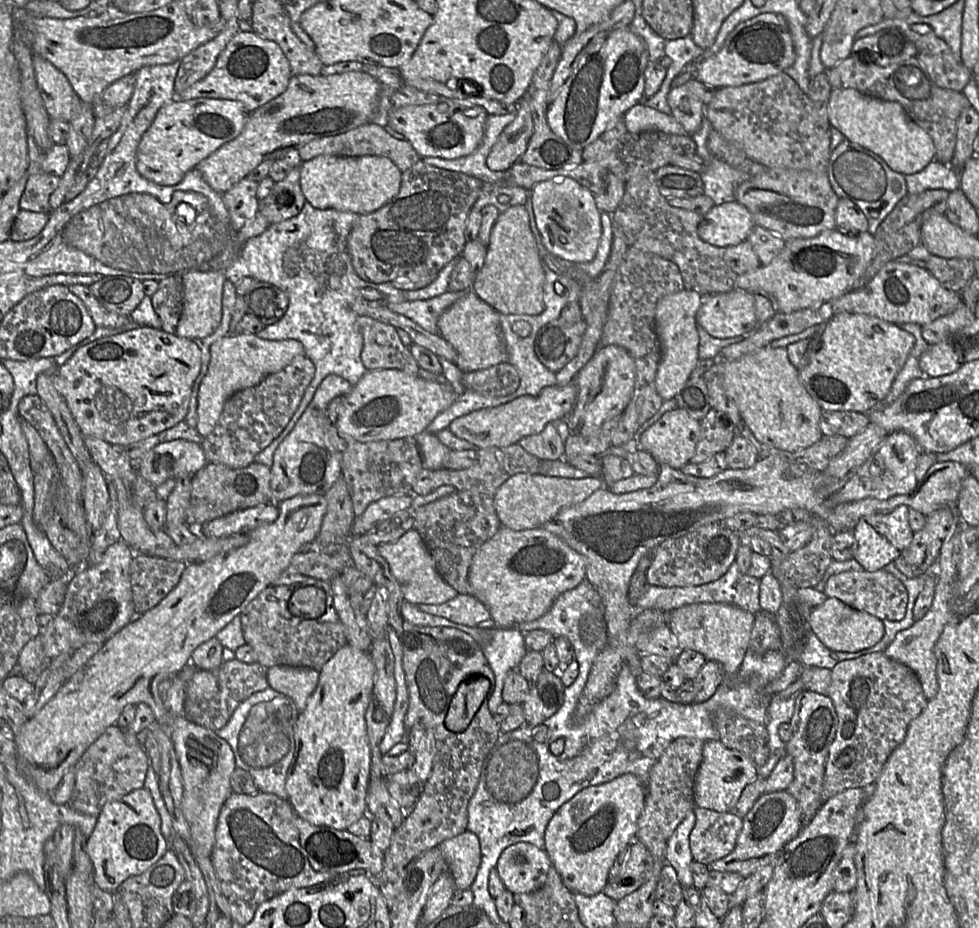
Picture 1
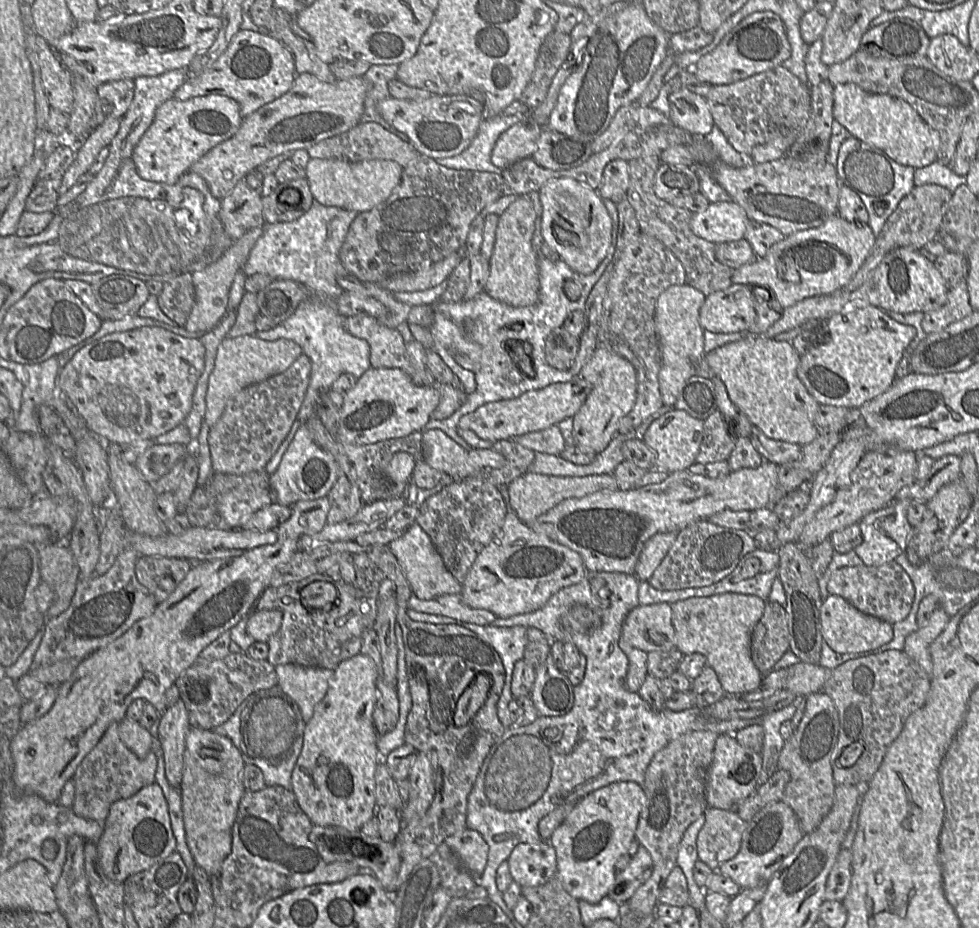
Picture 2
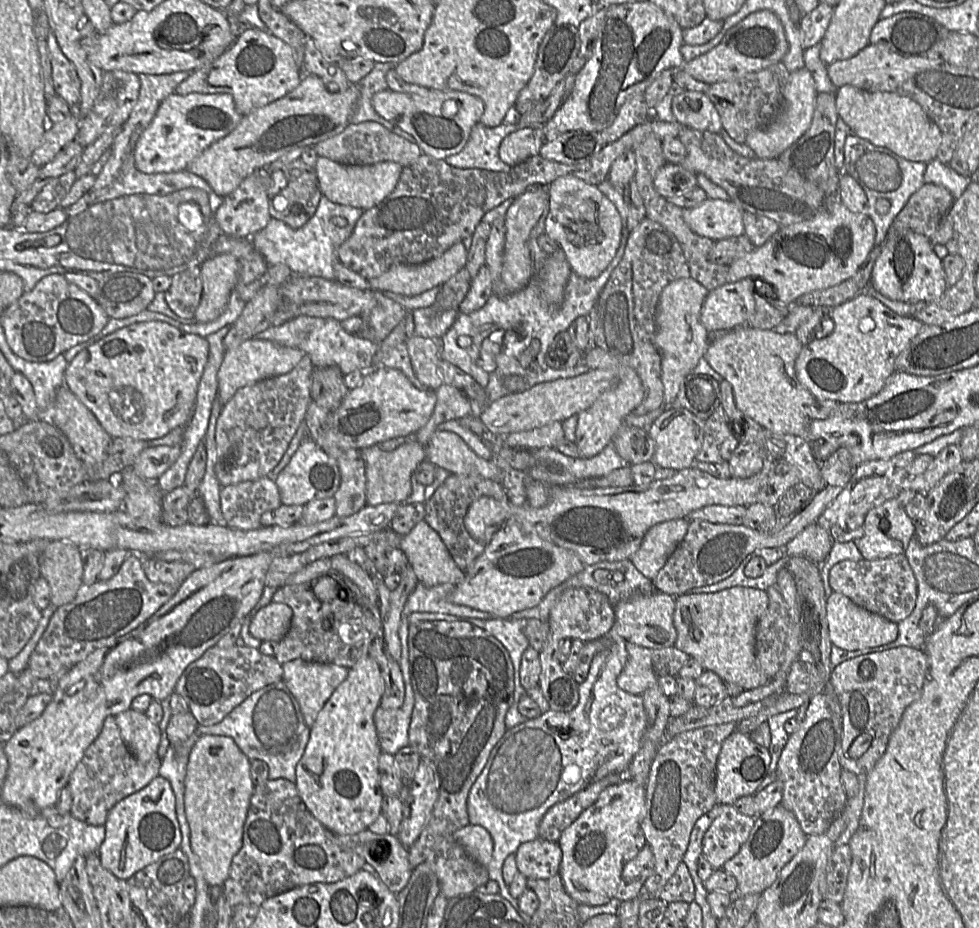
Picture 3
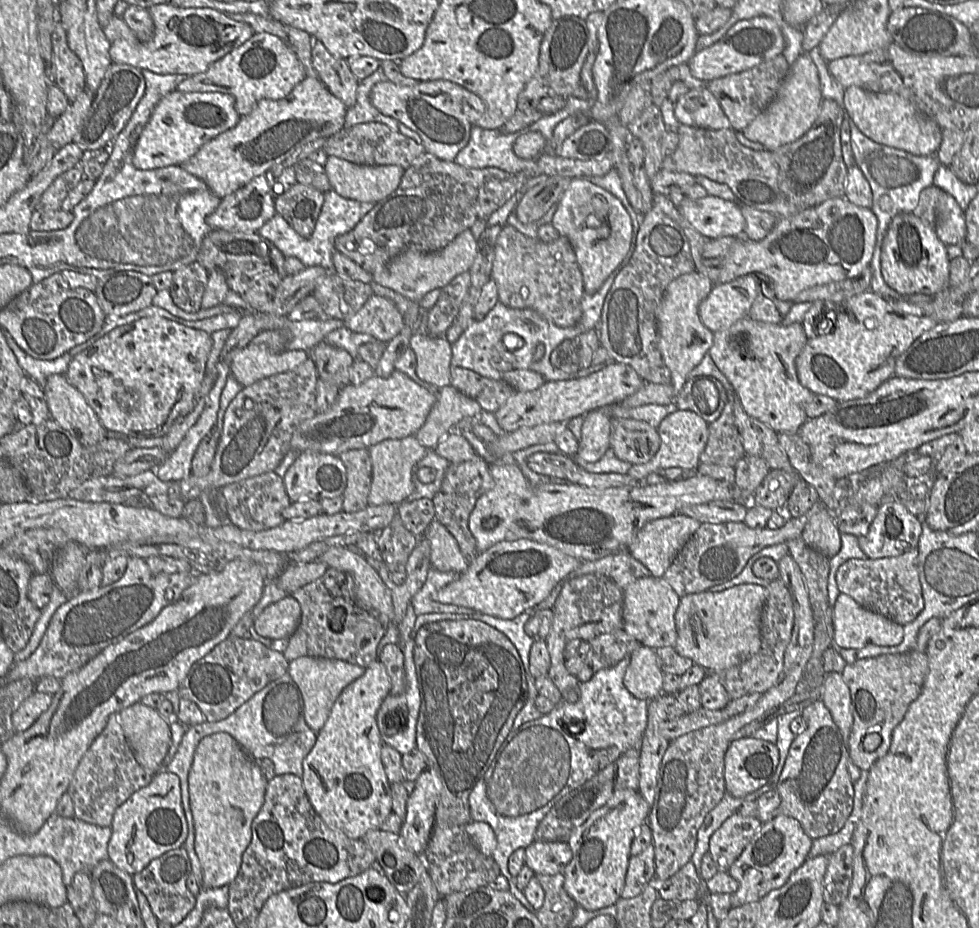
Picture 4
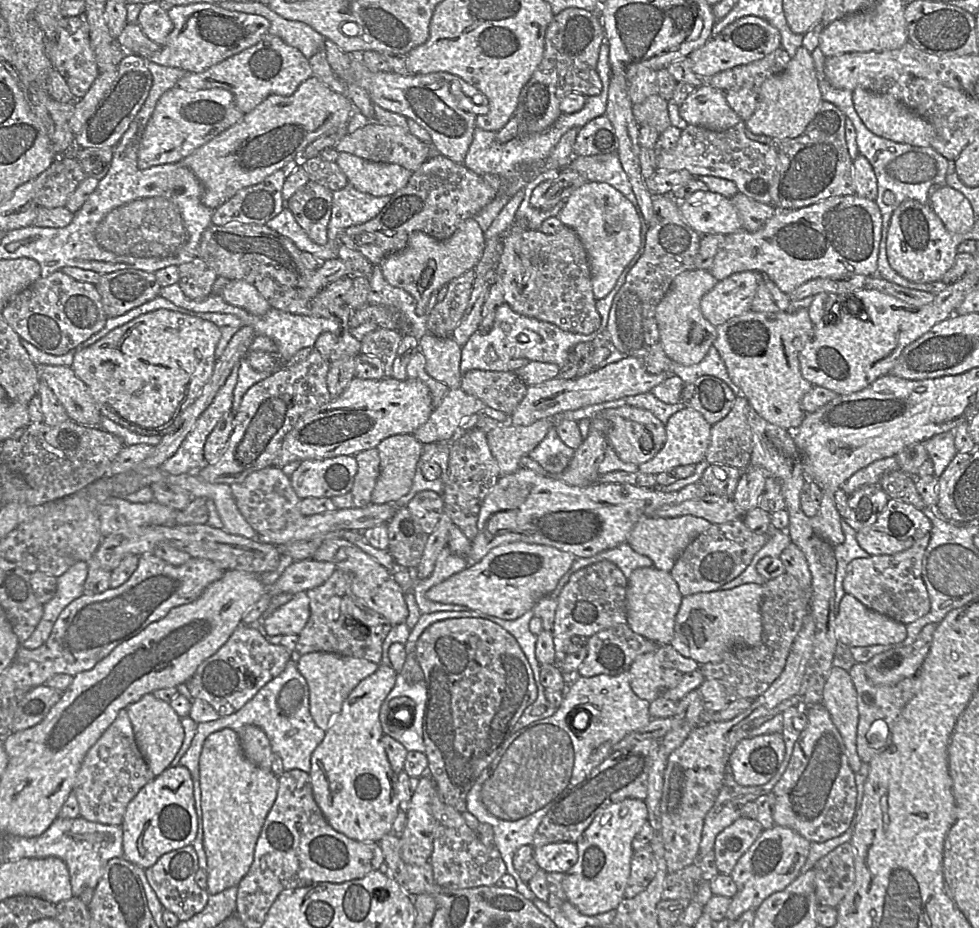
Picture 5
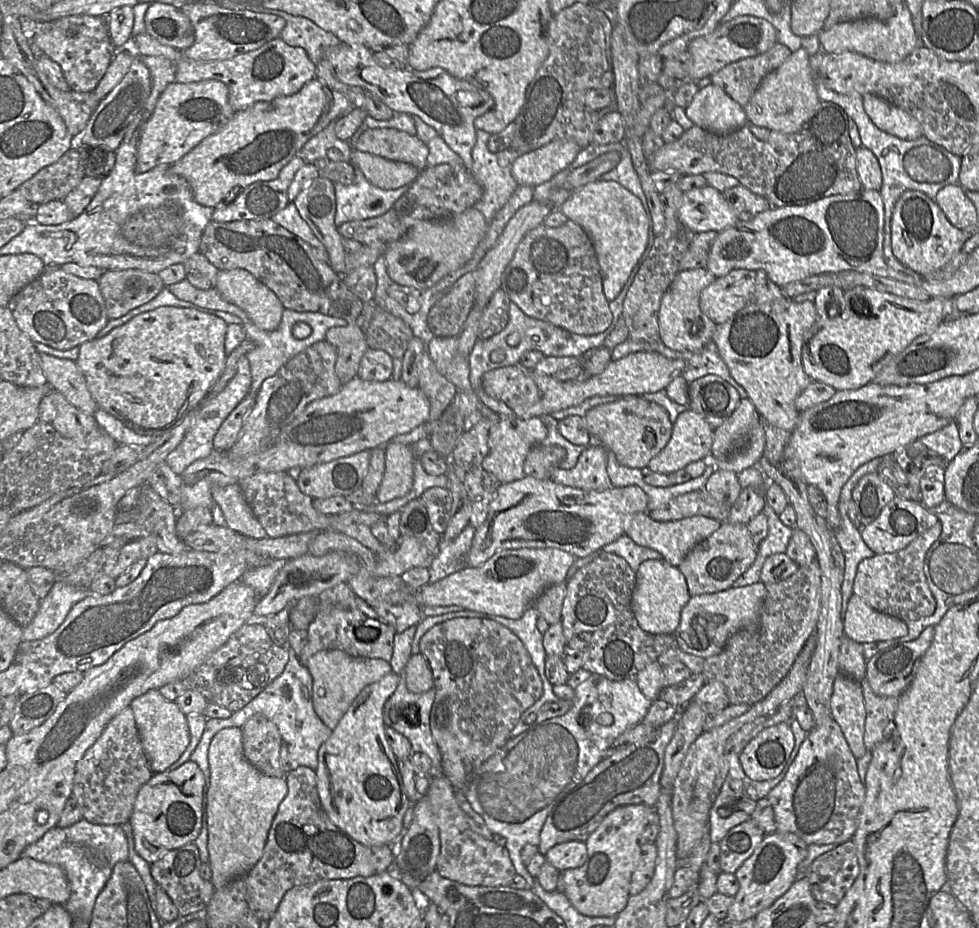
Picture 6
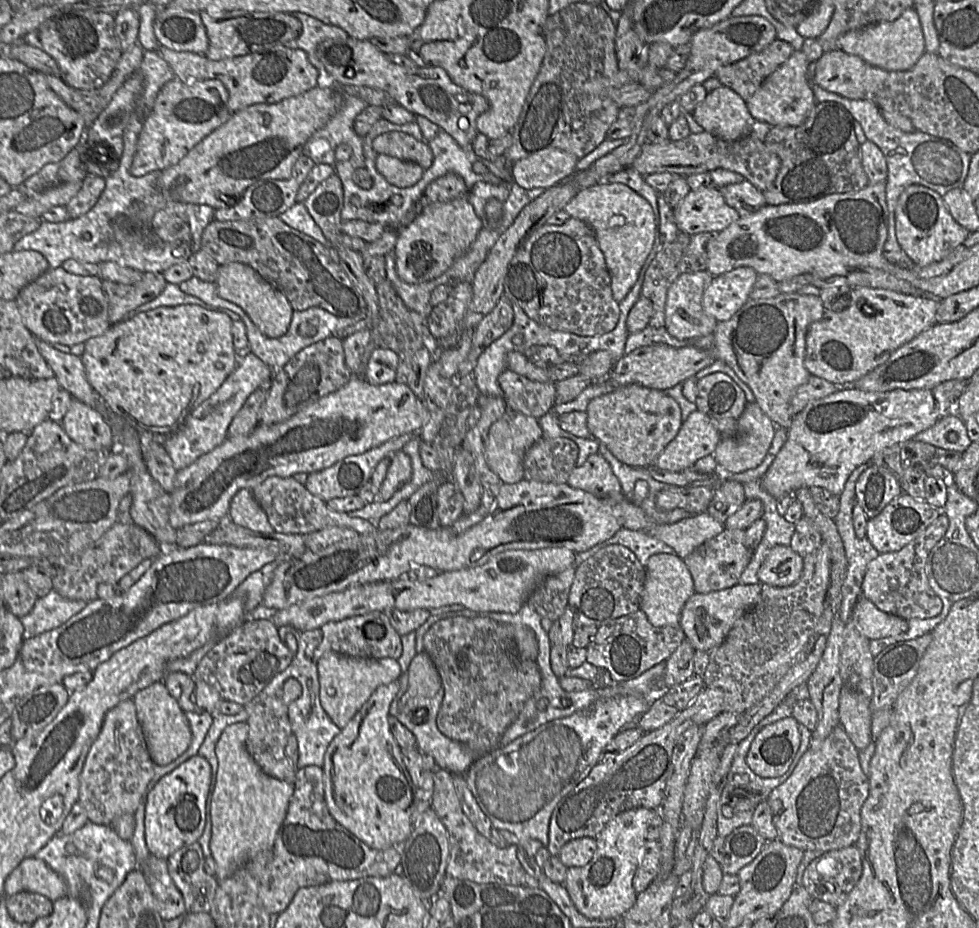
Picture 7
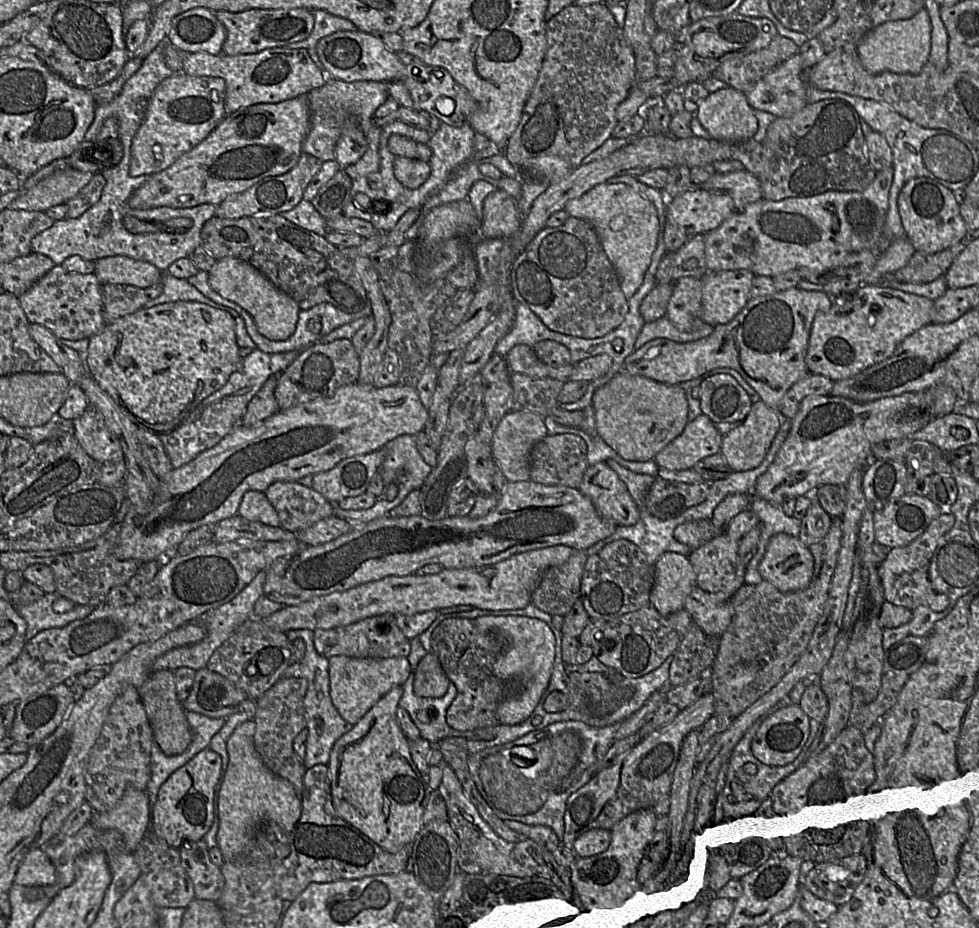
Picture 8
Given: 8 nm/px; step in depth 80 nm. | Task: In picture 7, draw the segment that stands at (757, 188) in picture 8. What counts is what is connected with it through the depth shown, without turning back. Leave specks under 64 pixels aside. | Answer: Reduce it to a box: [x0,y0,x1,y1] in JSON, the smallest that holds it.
[718,179,766,217]

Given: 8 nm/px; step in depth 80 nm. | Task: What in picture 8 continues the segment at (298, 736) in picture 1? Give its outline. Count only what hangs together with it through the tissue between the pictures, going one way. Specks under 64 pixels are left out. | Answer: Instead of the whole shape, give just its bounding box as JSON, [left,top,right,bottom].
[327,685,432,853]

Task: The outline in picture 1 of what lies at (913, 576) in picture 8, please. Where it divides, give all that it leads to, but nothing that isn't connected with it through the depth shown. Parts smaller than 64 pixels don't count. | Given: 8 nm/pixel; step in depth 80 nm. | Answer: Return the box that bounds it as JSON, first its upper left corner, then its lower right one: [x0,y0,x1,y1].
[824,569,908,621]

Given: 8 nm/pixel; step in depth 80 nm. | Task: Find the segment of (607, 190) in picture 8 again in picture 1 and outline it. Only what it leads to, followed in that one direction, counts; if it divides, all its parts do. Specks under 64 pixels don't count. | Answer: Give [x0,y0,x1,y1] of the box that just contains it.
[529,177,602,263]

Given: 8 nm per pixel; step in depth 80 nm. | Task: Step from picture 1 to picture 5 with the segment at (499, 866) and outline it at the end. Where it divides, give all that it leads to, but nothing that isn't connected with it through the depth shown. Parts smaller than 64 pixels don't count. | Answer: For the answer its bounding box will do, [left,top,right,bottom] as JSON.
[532,842,578,873]

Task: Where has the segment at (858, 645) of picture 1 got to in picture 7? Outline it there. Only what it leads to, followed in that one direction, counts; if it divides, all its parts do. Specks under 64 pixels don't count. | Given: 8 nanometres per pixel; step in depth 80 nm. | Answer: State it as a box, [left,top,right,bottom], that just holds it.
[852,597,909,640]

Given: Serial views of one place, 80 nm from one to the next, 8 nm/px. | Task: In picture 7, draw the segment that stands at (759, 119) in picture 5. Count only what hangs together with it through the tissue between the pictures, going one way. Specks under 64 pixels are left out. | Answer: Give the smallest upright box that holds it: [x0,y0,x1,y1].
[746,50,817,127]

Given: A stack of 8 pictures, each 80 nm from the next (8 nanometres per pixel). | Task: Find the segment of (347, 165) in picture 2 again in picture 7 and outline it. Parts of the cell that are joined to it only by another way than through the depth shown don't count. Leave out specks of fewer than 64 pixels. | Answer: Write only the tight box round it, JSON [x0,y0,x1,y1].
[375,154,425,188]

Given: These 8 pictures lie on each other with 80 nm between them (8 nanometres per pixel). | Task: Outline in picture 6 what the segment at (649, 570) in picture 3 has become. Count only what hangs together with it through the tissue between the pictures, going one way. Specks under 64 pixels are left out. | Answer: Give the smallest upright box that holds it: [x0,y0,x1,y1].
[626,512,722,566]

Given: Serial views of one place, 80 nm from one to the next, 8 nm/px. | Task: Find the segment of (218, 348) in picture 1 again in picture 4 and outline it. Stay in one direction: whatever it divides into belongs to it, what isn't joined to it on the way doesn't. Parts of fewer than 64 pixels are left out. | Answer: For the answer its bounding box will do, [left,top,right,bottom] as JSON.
[230,343,309,387]

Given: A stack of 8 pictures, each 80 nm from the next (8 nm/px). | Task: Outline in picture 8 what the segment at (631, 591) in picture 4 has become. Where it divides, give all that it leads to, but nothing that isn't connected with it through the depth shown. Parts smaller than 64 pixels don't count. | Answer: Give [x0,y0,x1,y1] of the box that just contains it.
[649,552,696,616]

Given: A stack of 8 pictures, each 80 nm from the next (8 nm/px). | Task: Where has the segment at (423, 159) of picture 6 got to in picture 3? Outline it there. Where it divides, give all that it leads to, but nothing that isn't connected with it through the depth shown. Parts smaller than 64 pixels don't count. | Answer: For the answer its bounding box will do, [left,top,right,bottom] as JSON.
[312,121,422,167]

